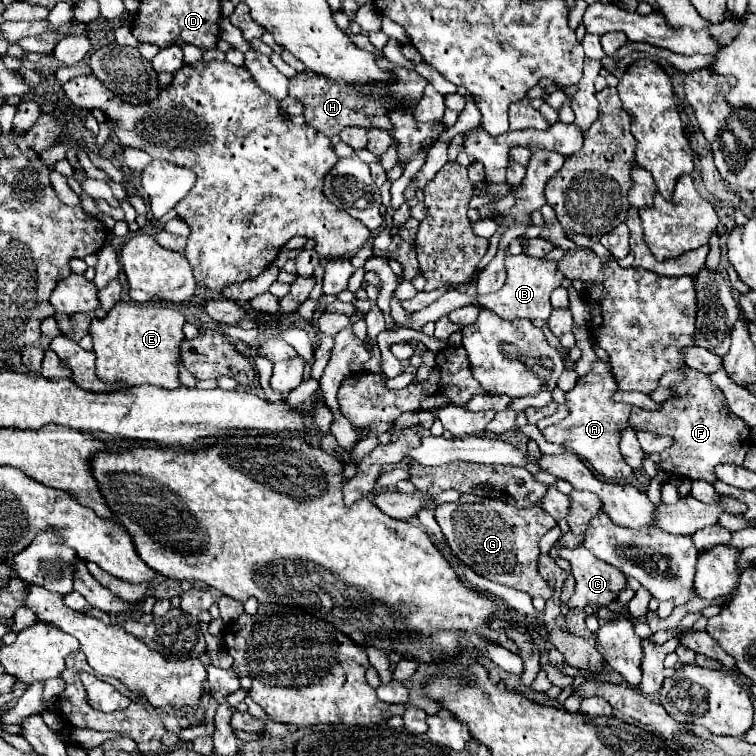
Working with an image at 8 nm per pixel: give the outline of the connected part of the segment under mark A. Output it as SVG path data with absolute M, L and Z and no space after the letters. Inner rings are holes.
M594 372L584 374L582 378L578 378L576 386L566 394L570 416L566 416L562 422L554 426L548 426L542 432L542 436L548 442L566 446L584 462L588 462L606 480L622 480L632 474L632 468L626 464L618 448L620 430L628 424L628 416L632 408L624 402L612 400L614 390L618 390L618 386L612 374L594 374Z

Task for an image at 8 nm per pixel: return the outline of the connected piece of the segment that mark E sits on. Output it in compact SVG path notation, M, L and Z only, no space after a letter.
M118 302L104 318L90 322L98 378L104 382L126 382L130 386L154 384L178 388L178 354L184 340L184 324L186 316L168 306Z

